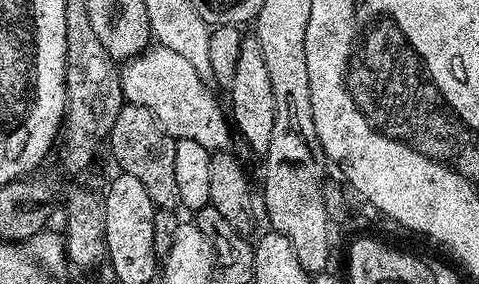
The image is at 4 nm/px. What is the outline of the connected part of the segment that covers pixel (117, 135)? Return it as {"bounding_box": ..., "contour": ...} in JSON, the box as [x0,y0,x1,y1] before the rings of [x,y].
{"bounding_box":[107,102,179,211],"contour":[[[134,102],[122,106],[107,137],[107,147],[109,146],[114,160],[117,161],[116,169],[141,181],[147,196],[151,196],[153,205],[158,210],[176,211],[179,206],[179,190],[175,185],[176,143],[177,139],[163,129],[159,120],[155,120],[155,116],[147,112],[147,108]]]}

